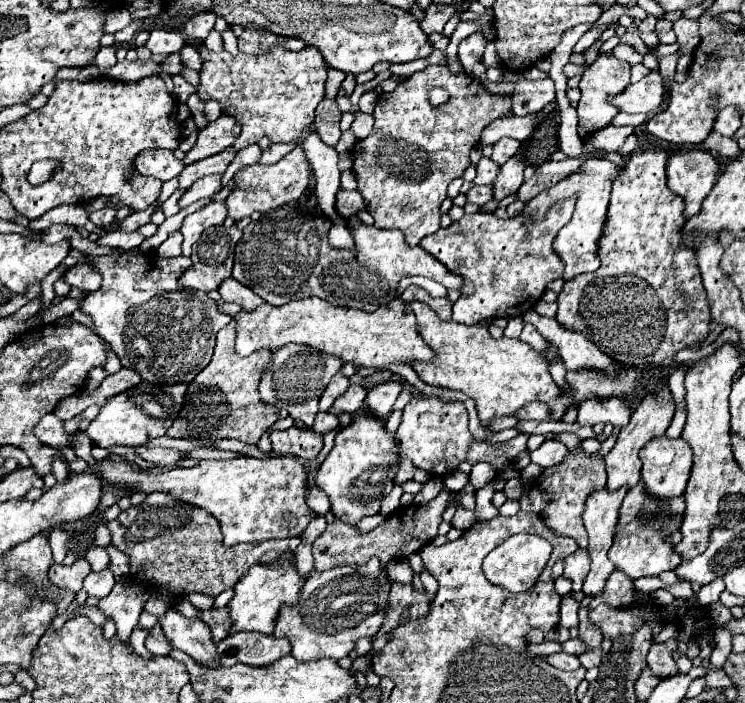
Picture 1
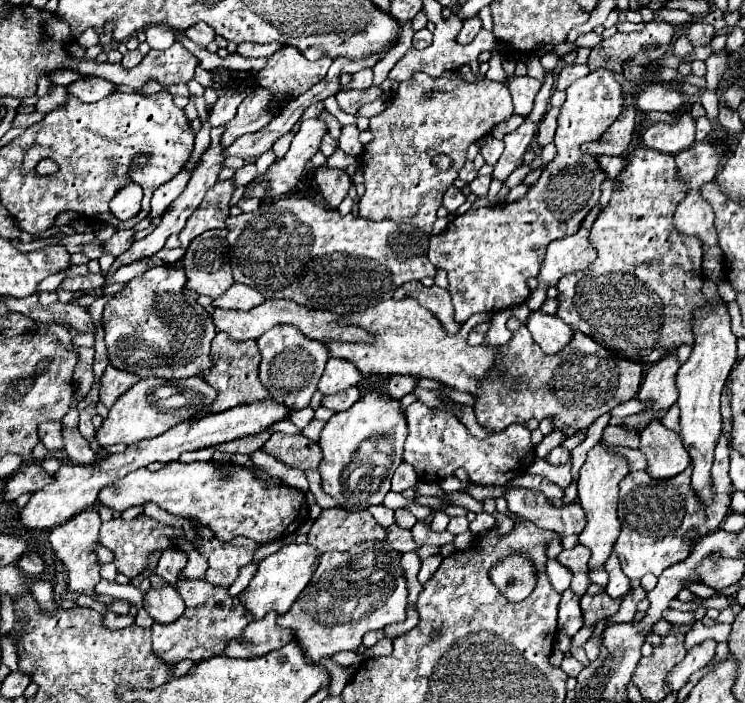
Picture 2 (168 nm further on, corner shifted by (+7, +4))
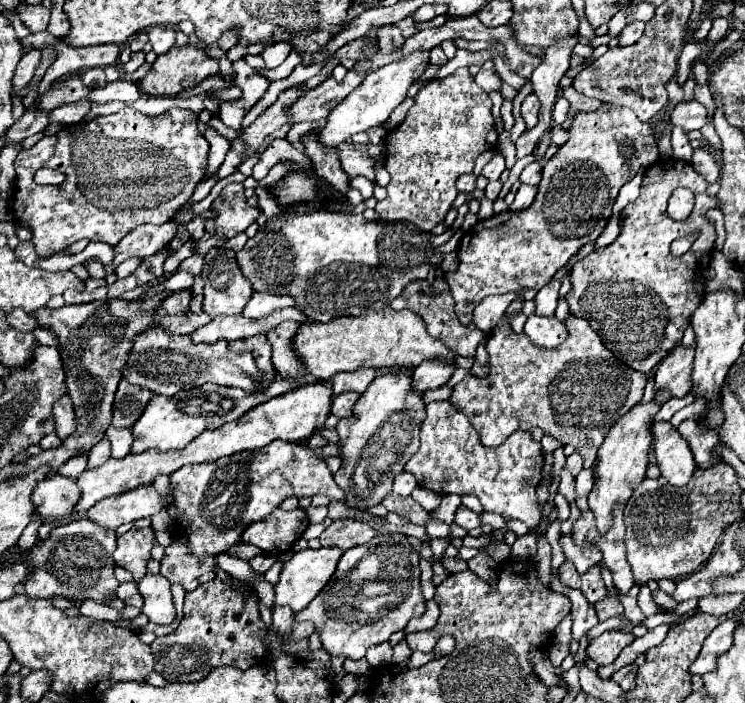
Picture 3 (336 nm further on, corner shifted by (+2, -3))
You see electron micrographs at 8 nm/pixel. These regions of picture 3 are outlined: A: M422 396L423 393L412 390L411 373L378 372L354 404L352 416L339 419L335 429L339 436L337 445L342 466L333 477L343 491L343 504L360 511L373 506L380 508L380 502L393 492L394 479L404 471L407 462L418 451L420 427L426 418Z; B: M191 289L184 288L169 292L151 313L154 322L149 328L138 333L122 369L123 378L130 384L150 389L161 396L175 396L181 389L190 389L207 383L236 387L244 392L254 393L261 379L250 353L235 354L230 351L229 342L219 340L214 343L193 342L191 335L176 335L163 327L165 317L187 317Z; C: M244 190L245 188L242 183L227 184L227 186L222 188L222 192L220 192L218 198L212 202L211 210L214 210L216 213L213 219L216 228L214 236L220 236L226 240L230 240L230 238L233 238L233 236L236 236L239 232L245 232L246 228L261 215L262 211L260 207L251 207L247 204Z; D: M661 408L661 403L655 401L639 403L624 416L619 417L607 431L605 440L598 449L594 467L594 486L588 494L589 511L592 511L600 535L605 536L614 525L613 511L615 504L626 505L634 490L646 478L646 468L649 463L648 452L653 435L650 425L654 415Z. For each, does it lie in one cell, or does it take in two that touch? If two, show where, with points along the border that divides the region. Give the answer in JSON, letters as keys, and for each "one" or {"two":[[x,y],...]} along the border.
{"A":"one","B":"one","C":"one","D":"one"}

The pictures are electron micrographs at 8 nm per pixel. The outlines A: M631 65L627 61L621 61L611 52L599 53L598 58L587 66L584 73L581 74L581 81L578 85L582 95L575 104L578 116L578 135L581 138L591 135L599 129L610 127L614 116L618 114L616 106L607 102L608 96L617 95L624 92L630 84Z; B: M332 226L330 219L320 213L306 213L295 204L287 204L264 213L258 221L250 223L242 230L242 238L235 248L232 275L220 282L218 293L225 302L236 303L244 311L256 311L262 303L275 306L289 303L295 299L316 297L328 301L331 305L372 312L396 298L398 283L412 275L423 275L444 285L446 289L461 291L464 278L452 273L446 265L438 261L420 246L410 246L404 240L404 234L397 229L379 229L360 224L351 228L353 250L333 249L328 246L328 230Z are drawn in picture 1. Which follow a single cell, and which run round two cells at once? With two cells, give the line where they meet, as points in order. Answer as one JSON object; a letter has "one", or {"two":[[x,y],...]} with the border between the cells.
{"A":"one","B":{"two":[[231,277],[250,288],[264,302]]}}

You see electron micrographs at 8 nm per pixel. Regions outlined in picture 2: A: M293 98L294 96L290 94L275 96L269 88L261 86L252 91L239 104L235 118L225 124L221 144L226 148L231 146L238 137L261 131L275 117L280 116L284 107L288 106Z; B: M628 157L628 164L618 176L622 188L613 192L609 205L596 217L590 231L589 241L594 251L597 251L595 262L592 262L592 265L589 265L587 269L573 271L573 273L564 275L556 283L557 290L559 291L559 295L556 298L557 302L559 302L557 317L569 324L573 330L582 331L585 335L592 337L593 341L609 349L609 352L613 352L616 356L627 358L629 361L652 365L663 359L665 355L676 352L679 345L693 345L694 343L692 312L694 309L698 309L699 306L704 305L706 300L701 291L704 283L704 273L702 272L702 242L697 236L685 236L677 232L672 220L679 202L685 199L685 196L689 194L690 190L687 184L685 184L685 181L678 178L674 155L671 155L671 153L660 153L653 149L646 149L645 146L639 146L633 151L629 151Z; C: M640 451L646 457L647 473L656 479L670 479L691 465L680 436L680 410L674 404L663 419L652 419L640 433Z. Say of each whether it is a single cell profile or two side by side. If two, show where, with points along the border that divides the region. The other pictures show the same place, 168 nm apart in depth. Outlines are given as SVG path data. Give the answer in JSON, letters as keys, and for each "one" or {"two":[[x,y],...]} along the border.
{"A":"one","B":"one","C":{"two":[[660,420],[664,426],[679,434]]}}

